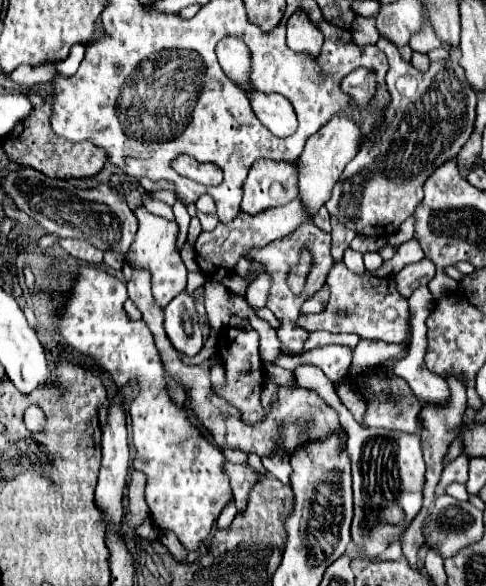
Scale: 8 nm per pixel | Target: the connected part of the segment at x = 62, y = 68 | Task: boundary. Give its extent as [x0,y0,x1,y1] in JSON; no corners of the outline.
[53,45,85,77]

